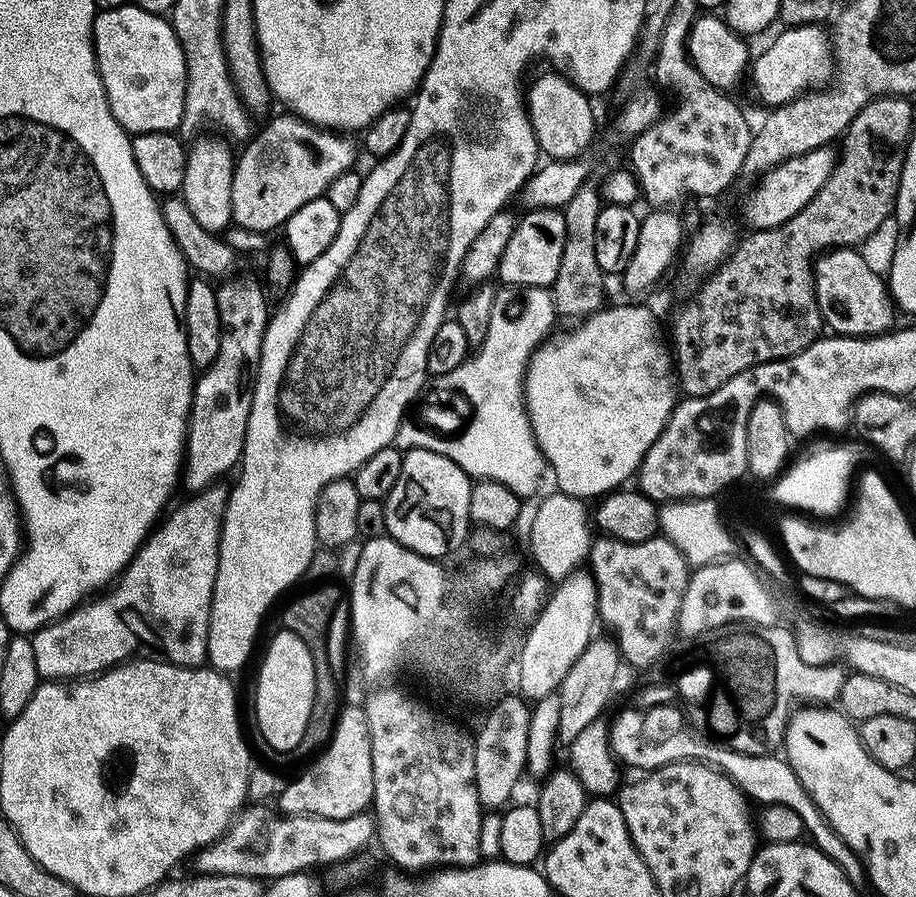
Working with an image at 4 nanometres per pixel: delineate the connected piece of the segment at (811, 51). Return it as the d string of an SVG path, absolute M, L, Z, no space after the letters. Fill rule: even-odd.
M820 26L781 31L781 36L765 50L764 57L755 61L751 69L752 80L756 83L761 102L769 104L769 109L775 110L791 104L799 96L811 93L833 79L834 44L829 33L827 36L824 31Z

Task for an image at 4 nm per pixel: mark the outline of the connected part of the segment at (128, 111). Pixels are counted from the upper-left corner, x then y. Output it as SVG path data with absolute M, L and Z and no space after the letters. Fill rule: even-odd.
M135 6L110 10L109 12L101 11L96 17L94 39L96 41L96 63L100 65L100 77L108 95L108 105L114 114L114 118L123 126L125 132L135 134L136 136L150 134L151 132L175 133L184 122L184 103L186 102L186 94L188 93L188 60L184 57L180 40L176 36L175 30L172 29L171 23L163 15L148 13L146 10Z

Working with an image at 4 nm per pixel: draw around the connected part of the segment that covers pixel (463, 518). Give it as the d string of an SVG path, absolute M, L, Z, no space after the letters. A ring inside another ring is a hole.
M413 448L405 455L402 478L388 495L386 510L387 535L411 552L443 561L443 556L456 552L468 540L468 528L473 527L470 498L474 481L450 458L430 450Z

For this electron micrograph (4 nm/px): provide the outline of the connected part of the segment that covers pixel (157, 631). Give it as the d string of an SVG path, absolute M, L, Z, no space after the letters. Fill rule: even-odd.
M213 486L188 498L192 500L186 501L172 517L169 515L148 537L127 574L120 577L115 587L89 599L70 615L55 620L31 637L38 670L45 681L79 682L95 678L131 661L143 644L152 644L153 650L161 652L167 663L177 664L179 668L198 668L207 661L208 631L212 625L212 603L228 493L227 487Z

